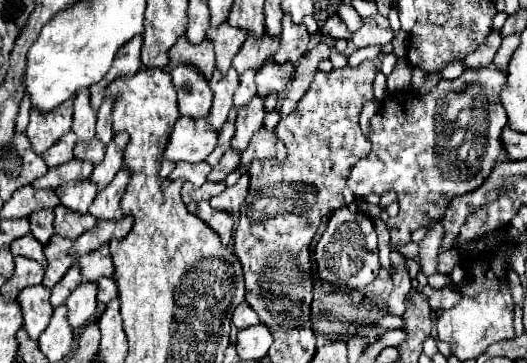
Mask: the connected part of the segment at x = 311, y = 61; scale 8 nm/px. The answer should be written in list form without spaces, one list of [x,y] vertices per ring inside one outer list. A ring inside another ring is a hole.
[[[319,42],[313,50],[309,50],[299,60],[299,66],[295,68],[295,76],[293,76],[293,80],[289,84],[289,90],[285,92],[285,98],[283,98],[281,108],[279,108],[279,116],[281,118],[285,118],[287,114],[291,114],[295,110],[299,100],[303,98],[303,94],[307,94],[307,90],[311,86],[313,76],[319,70],[319,62],[327,60],[329,54],[331,54],[331,46],[325,44],[325,42]]]

